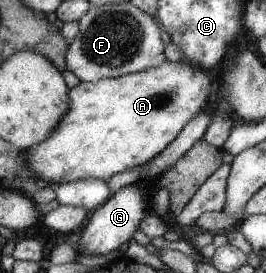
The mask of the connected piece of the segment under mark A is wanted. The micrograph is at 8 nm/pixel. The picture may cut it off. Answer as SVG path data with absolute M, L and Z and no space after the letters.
M165 60L163 64L159 64L159 66L155 66L155 68L147 68L147 70L121 75L113 79L103 79L96 83L80 81L79 86L70 90L72 107L69 108L68 115L65 116L60 126L57 127L57 130L53 132L53 136L49 136L47 140L44 140L41 144L37 144L36 147L24 150L25 156L29 158L29 165L33 172L35 172L37 176L43 177L49 184L55 182L55 186L61 183L79 180L79 178L103 178L103 180L107 181L109 176L145 164L145 162L149 162L149 160L153 160L161 151L164 151L165 148L173 142L173 138L177 136L177 132L183 131L200 112L203 112L201 108L203 108L203 104L205 104L205 100L207 100L209 86L211 86L211 80L207 78L205 68L201 68L201 70L195 72L195 70L191 68L191 64L186 60L179 60L179 62L169 62L169 60Z

